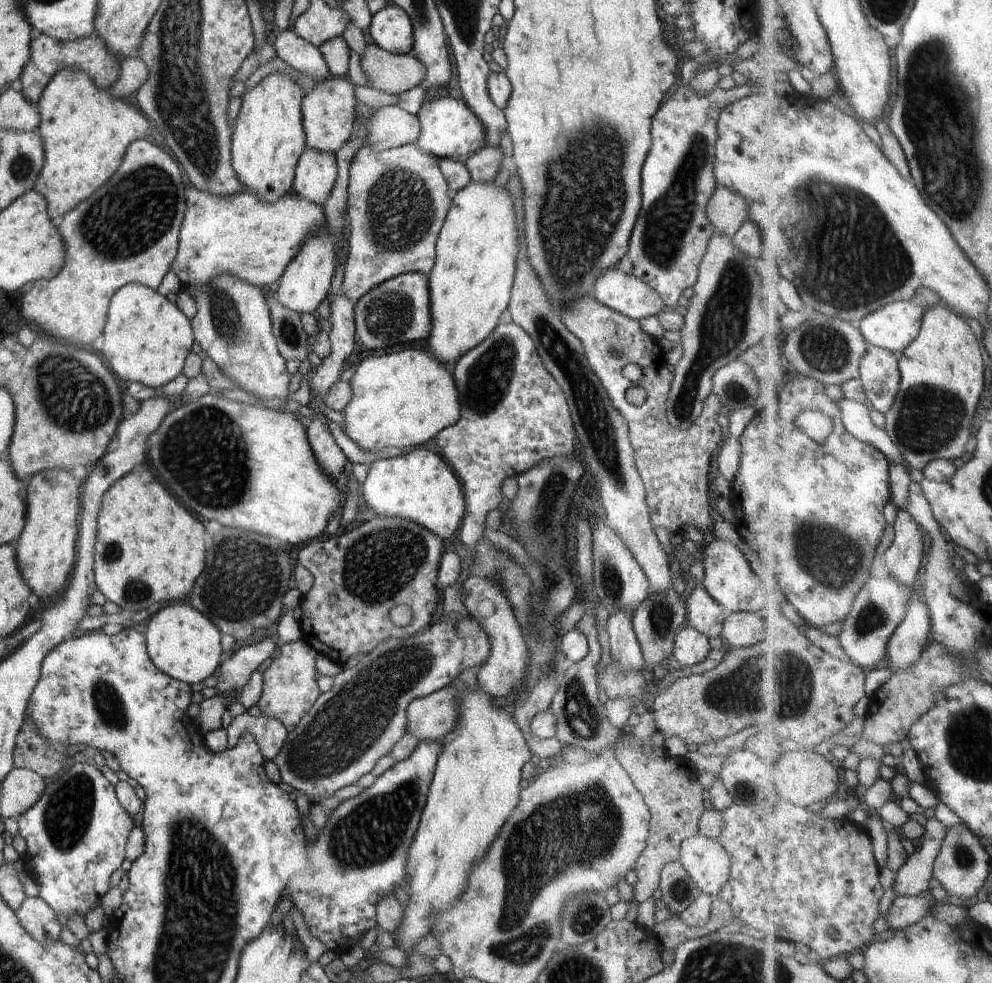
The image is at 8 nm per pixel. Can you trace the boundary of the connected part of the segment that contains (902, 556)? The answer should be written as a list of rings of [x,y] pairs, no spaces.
[[[908,509],[900,510],[896,524],[896,540],[886,554],[890,572],[911,587],[918,580],[926,554],[922,527]]]

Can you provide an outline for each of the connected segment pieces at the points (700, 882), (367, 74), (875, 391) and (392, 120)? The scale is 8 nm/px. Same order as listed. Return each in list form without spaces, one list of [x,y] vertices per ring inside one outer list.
[[[700,833],[681,842],[679,861],[692,882],[711,897],[716,897],[728,882],[730,855],[716,840]]]
[[[375,42],[366,43],[359,56],[359,65],[366,87],[393,97],[419,86],[425,71],[412,52],[393,55]]]
[[[872,343],[868,346],[861,362],[861,377],[874,408],[887,413],[896,404],[901,389],[903,374],[900,358],[891,350]]]
[[[397,105],[378,107],[369,118],[368,134],[363,144],[374,151],[395,149],[416,143],[419,137],[419,120]]]

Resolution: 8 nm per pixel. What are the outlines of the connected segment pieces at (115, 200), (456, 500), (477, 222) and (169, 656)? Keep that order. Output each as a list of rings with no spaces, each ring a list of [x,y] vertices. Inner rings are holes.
[[[150,138],[138,139],[131,142],[126,149],[121,165],[110,177],[110,180],[103,183],[101,187],[98,187],[98,190],[94,191],[94,194],[91,194],[86,200],[79,202],[70,212],[67,212],[56,222],[56,227],[65,246],[65,259],[62,268],[53,279],[36,281],[32,284],[32,288],[23,294],[22,307],[20,308],[21,316],[25,320],[28,320],[30,327],[37,329],[38,332],[44,332],[51,337],[78,345],[80,348],[92,348],[94,340],[100,334],[103,334],[111,296],[119,288],[130,283],[136,283],[152,290],[158,290],[158,287],[162,284],[164,275],[170,271],[171,264],[174,262],[179,250],[179,230],[187,207],[186,200],[184,200],[185,185],[183,181],[184,177],[182,176],[182,170],[180,170],[180,164],[178,162],[176,163],[176,160],[172,158],[172,154],[164,146],[159,147],[158,145],[154,145],[154,141]]]
[[[424,446],[414,447],[409,453],[400,457],[378,459],[368,465],[366,481],[361,484],[361,502],[372,508],[380,517],[398,517],[408,519],[423,526],[443,541],[450,538],[461,526],[461,520],[467,513],[466,501],[459,478],[451,466],[438,453],[426,450]]]
[[[494,182],[471,183],[452,197],[452,206],[437,238],[435,265],[428,276],[432,328],[427,338],[431,355],[450,368],[461,356],[484,342],[499,325],[511,299],[519,249],[517,220],[505,186],[500,189]]]
[[[172,603],[167,607],[156,608],[146,621],[146,648],[154,666],[169,677],[192,686],[196,682],[213,676],[218,665],[225,659],[220,645],[221,632],[206,615],[200,614],[192,606]]]

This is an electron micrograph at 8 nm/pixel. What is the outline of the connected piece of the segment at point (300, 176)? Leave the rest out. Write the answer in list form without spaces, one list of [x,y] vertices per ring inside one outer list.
[[[306,147],[295,167],[295,194],[322,207],[337,181],[335,155]]]

